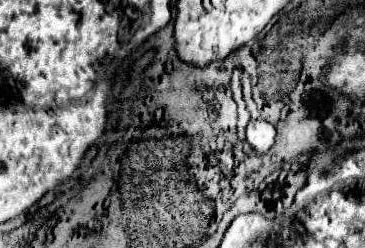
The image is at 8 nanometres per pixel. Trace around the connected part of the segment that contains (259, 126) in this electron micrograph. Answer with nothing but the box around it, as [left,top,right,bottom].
[245,119,275,155]

